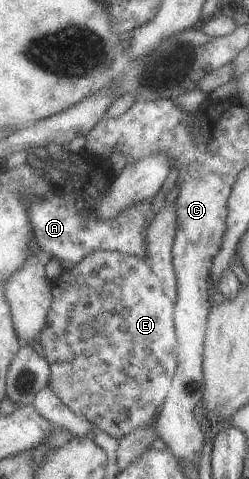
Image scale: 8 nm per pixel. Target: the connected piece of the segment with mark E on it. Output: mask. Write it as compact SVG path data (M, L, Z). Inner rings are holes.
M97 250L86 255L77 262L72 271L60 280L52 282L51 301L48 312L46 313L46 324L39 332L37 342L41 345L44 360L48 363L49 375L48 390L65 406L73 415L87 420L98 430L107 433L110 437L118 440L131 430L143 427L153 420L157 410L160 410L161 400L166 397L161 396L161 388L167 388L169 391L172 375L174 374L176 364L177 342L174 336L174 326L172 322L172 304L169 304L161 292L157 278L150 270L150 266L145 259L135 259L130 255L123 255L114 251Z

